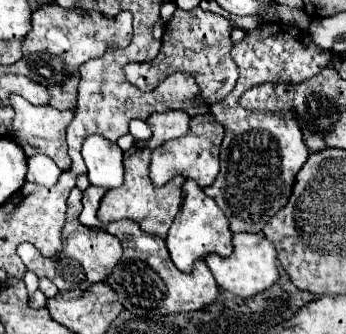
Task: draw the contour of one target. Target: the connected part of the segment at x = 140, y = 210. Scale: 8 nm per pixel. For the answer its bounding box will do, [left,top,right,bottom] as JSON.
[98,142,184,238]

